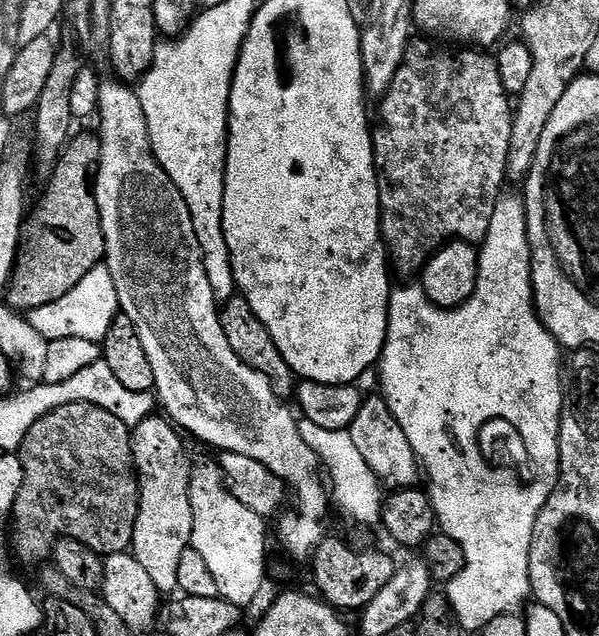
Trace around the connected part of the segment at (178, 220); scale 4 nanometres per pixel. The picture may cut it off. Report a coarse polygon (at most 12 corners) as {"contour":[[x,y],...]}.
{"contour":[[101,80],[94,192],[119,312],[168,420],[330,497],[297,414],[222,331],[194,219],[140,94]]}

